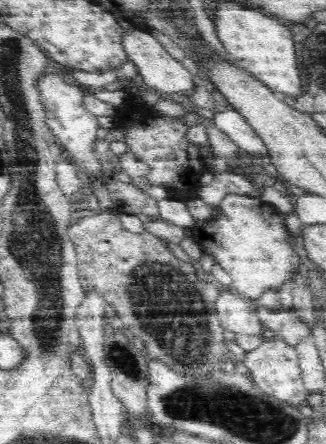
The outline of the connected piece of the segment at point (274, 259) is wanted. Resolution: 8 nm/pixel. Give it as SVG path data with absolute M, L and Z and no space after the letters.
M230 193L225 196L219 205L221 215L213 217L213 220L196 224L191 229L191 236L204 255L211 256L216 264L219 264L232 278L231 290L244 299L259 300L265 292L276 291L291 280L293 274L303 271L300 265L301 259L295 248L289 244L292 234L285 225L285 215L270 206L267 202L256 197L243 196L240 193Z

